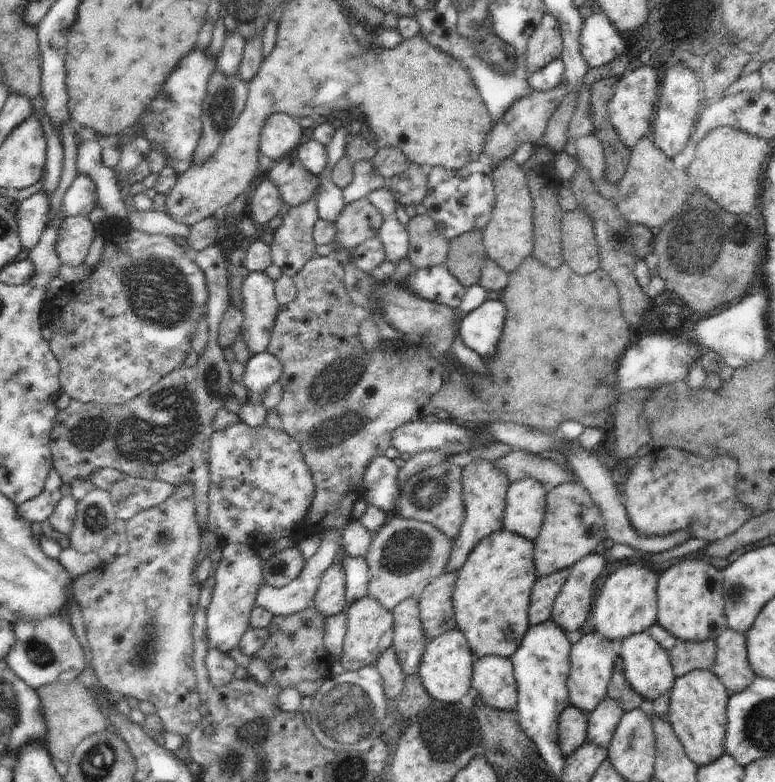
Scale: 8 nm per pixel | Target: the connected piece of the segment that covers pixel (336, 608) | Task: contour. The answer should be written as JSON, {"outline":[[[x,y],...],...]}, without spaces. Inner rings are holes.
{"outline":[[[341,563],[328,567],[322,575],[312,602],[325,617],[342,613],[345,605],[345,570]]]}

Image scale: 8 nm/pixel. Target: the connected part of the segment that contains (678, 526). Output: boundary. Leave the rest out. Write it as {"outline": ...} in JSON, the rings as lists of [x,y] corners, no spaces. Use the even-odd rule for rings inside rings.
{"outline":[[[678,447],[652,450],[638,460],[636,467],[624,480],[625,496],[622,503],[626,507],[632,528],[639,537],[664,536],[676,531],[686,531],[692,537],[709,543],[735,533],[752,518],[753,512],[736,495],[737,470],[738,460],[734,454],[706,458]]]}

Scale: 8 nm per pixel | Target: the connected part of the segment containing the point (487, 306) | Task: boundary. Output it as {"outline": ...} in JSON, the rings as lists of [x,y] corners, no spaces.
{"outline":[[[486,299],[460,321],[458,331],[463,343],[477,352],[485,362],[488,357],[493,357],[503,333],[506,315],[507,308],[502,299]]]}

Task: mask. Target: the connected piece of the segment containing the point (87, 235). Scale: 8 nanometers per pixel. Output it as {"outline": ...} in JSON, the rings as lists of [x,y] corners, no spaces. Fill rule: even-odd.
{"outline":[[[76,215],[63,220],[56,250],[64,266],[77,267],[88,256],[98,227],[88,217]]]}

